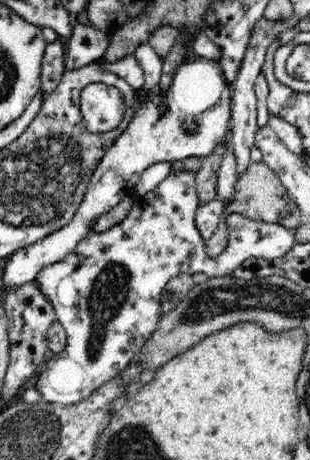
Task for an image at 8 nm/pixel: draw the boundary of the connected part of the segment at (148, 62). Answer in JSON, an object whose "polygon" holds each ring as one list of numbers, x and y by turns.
{"polygon":[[141,42,135,48,133,54,137,57,139,64,144,70,143,86,135,90,138,105,144,107,148,98,157,92,158,84,162,74,163,59,153,50,148,42]]}

